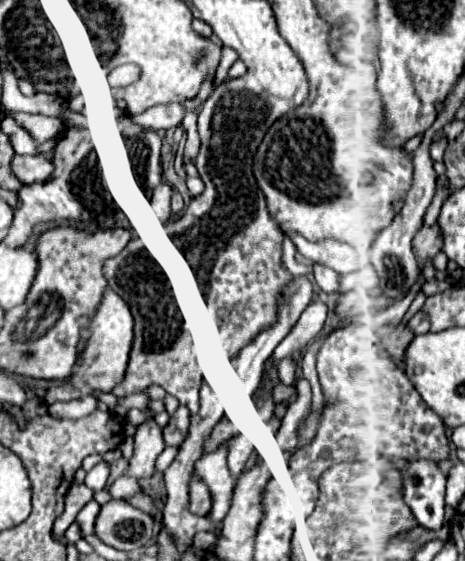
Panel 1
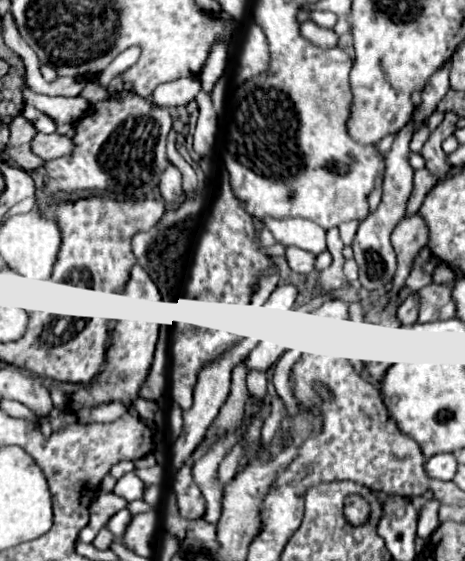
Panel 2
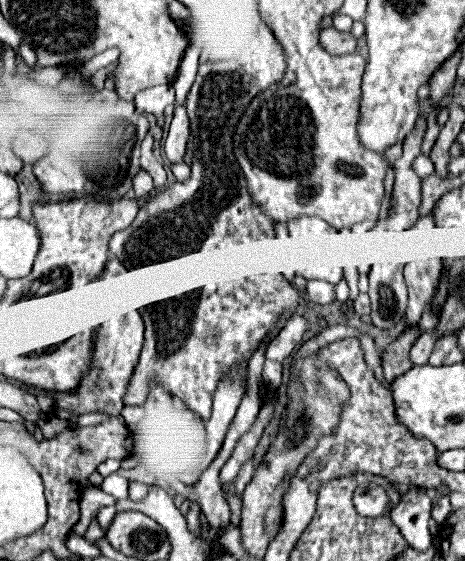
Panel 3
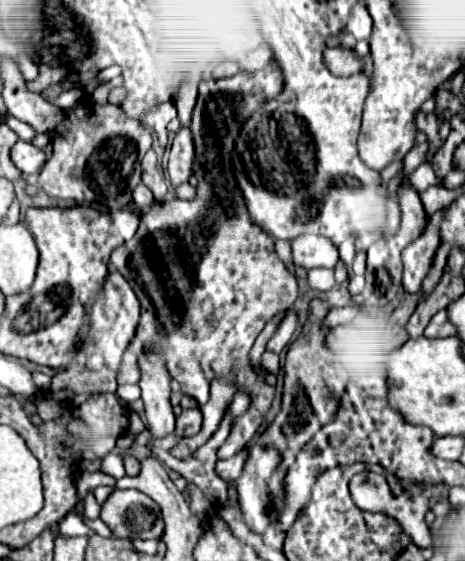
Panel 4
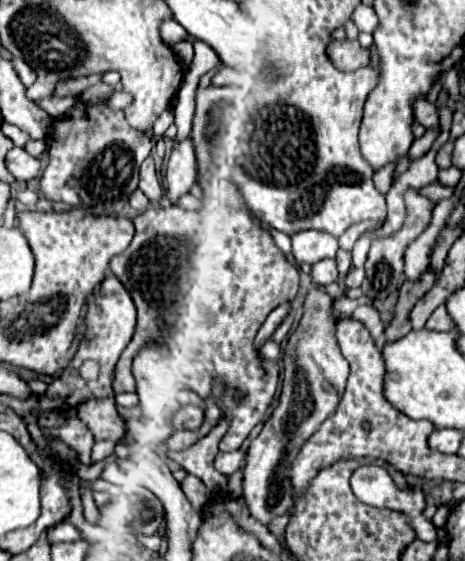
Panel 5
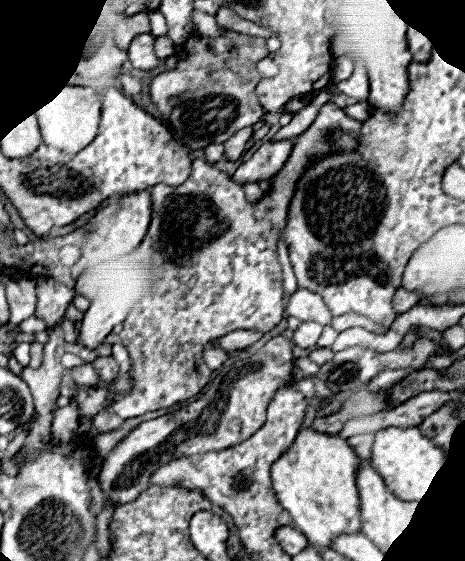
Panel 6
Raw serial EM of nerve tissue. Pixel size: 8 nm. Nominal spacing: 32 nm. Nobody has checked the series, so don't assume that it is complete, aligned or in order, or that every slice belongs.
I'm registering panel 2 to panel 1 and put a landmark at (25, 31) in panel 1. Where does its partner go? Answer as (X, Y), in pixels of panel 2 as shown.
(49, 20)

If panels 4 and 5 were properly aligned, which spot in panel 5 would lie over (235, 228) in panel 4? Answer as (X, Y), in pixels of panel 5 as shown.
(235, 220)

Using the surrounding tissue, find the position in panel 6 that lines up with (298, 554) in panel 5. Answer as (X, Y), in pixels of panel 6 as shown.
(107, 539)

